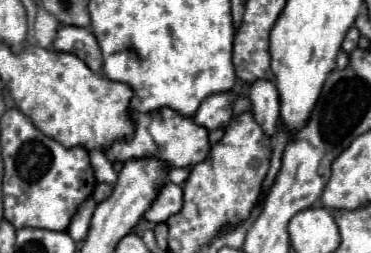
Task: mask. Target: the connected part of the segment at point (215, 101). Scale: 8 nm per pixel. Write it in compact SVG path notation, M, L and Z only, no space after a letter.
M213 94L205 98L199 106L199 110L193 116L193 122L207 128L207 130L217 130L219 126L227 126L233 118L233 94Z

